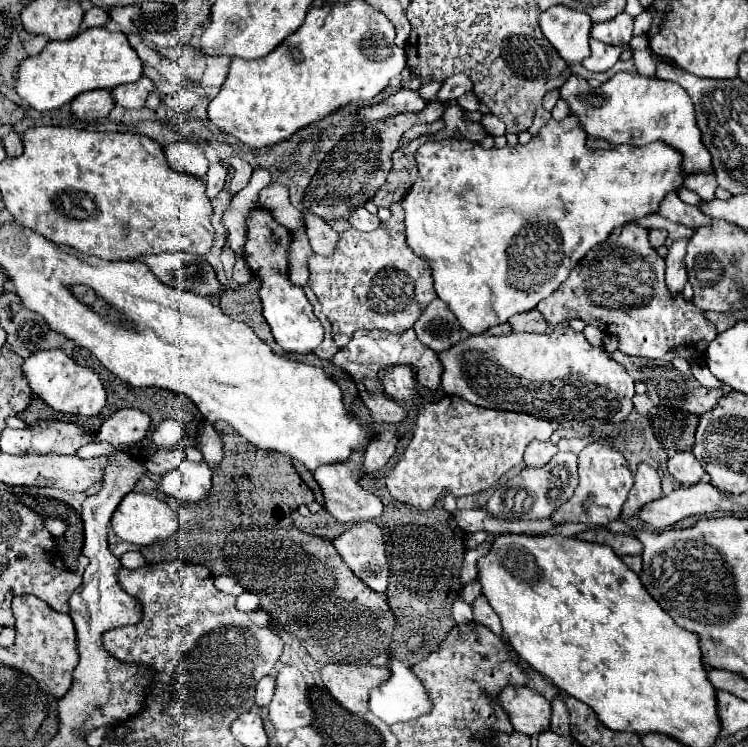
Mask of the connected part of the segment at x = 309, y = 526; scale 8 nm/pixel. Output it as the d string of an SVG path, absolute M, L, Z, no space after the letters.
M325 508L317 514L309 514L309 516L301 516L297 510L291 510L291 518L299 530L319 536L319 538L335 540L335 536L339 536L343 532L343 524L333 520L333 516Z

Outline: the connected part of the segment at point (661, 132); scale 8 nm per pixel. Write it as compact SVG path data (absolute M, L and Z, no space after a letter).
M617 72L605 84L591 90L583 78L571 76L563 84L561 96L569 102L571 112L579 116L589 136L603 138L615 146L645 146L651 142L663 142L681 154L683 176L713 172L711 154L703 148L703 138L695 120L695 108L679 84L641 76L639 72Z

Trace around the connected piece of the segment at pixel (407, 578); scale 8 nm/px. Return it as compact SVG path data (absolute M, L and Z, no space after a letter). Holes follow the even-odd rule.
M373 472L365 474L363 486L381 498L385 510L383 516L379 516L375 522L381 524L385 532L385 552L389 560L389 588L387 588L387 600L389 608L395 614L397 626L395 626L395 638L391 644L391 660L403 660L405 664L417 664L427 654L435 652L447 636L447 632L455 626L451 618L451 606L459 596L461 582L459 582L459 570L465 554L465 532L457 528L453 516L443 508L443 504L437 500L435 506L427 512L419 508L411 508L407 504L399 504L385 486L385 474ZM407 630L427 630L431 636L431 642L417 654L409 654L405 648L405 632Z

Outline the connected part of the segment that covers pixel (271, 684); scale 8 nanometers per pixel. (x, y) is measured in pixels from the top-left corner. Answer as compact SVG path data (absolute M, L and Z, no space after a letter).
M263 676L257 684L257 692L255 692L255 704L259 708L267 706L271 702L271 696L273 696L273 688L275 688L275 678L271 676Z

